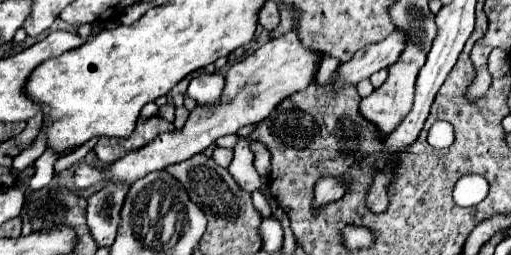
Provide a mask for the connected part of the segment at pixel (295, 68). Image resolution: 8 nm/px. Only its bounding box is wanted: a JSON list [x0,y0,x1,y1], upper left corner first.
[75,30,323,188]

